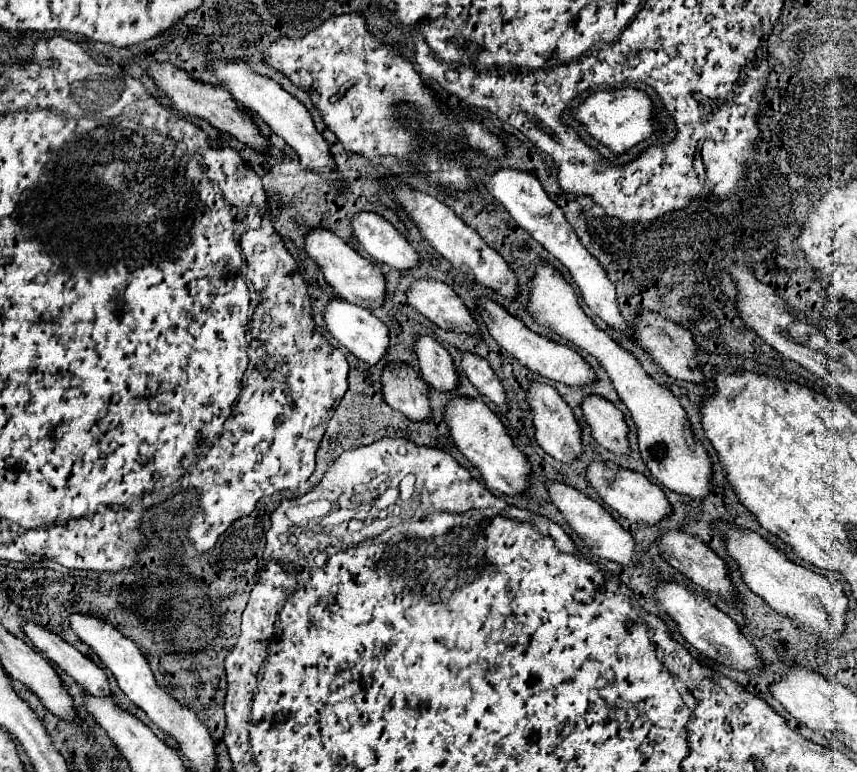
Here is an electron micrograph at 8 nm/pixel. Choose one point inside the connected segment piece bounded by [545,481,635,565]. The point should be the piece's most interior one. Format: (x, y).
(600, 532)

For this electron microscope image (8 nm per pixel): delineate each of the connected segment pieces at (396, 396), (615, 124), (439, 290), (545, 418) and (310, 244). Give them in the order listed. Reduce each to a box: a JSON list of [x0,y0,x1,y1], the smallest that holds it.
[[381,361,431,421],[575,89,659,153],[407,277,477,333],[525,381,581,461],[305,229,385,311]]

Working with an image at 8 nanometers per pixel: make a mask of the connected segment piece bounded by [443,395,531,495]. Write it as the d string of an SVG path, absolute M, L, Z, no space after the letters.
M455 395L445 405L443 421L451 431L451 439L455 447L481 471L489 489L497 489L507 495L517 495L527 489L527 475L531 467L525 455L513 445L505 425L489 409L487 403L467 395Z

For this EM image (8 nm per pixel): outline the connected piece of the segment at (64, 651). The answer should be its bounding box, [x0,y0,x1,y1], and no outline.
[21,621,111,695]

